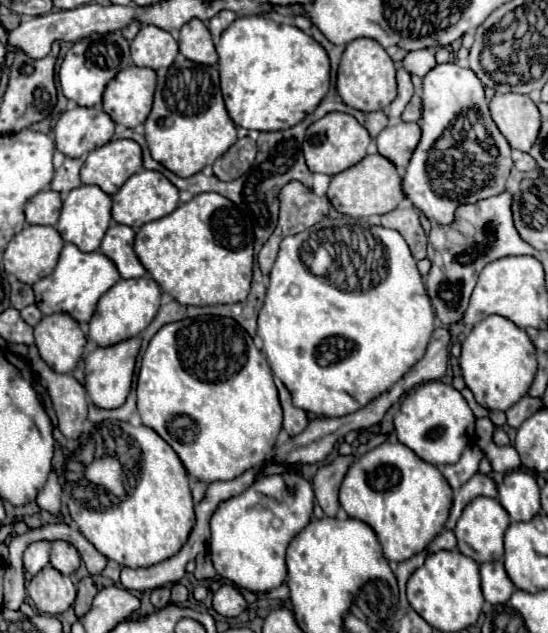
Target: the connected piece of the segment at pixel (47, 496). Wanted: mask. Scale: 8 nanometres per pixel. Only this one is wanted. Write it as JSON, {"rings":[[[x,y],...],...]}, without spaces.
{"rings":[[[55,469],[49,473],[49,479],[45,483],[45,487],[39,491],[37,495],[37,505],[43,509],[43,511],[49,511],[49,513],[59,513],[59,507],[61,507],[61,485],[57,481],[57,473]]]}

